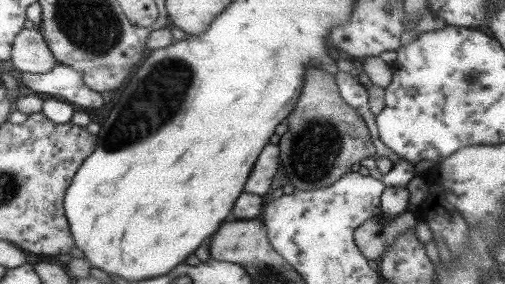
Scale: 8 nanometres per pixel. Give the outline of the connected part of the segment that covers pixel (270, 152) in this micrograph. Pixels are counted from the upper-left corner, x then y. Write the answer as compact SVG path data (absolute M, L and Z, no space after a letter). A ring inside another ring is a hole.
M268 144L260 153L260 159L256 161L255 168L250 174L250 180L246 184L246 192L248 194L264 196L268 193L272 179L276 175L278 163L280 163L280 149L278 144Z

